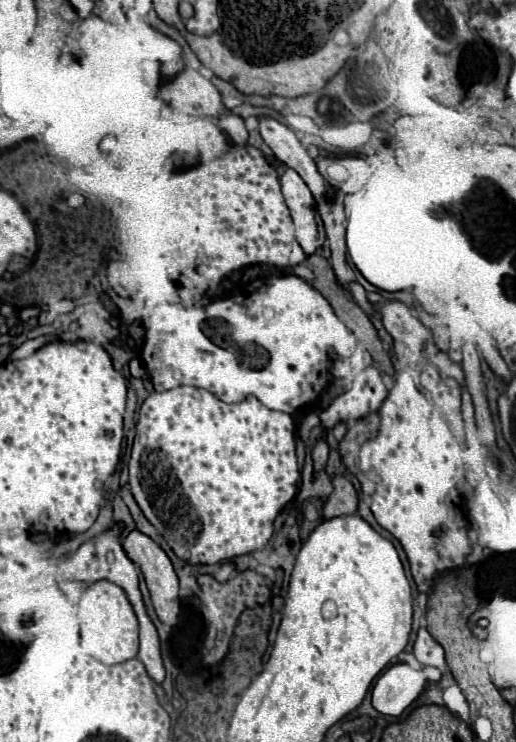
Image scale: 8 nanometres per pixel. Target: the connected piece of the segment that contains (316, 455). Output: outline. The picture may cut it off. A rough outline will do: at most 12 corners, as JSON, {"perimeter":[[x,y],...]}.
{"perimeter":[[319,440],[313,448],[315,472],[323,470],[329,446]]}

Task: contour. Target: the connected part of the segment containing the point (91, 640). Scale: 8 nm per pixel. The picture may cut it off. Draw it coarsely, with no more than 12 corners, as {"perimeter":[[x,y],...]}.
{"perimeter":[[85,588],[81,640],[103,664],[139,652],[139,622],[123,588]]}

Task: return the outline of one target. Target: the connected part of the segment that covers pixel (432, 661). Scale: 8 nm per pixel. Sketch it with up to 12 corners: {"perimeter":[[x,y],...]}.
{"perimeter":[[425,628],[413,654],[425,666],[445,666],[443,648]]}

